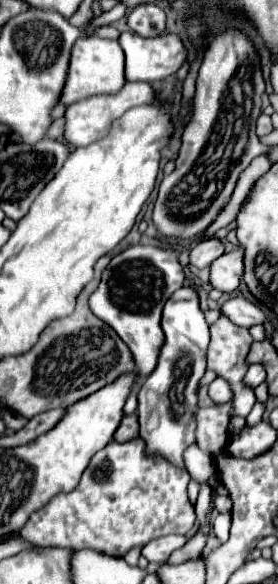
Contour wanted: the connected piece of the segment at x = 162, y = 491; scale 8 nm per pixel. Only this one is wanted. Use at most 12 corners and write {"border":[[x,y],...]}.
{"border":[[111,441],[21,529],[123,557],[191,533],[189,473]]}

